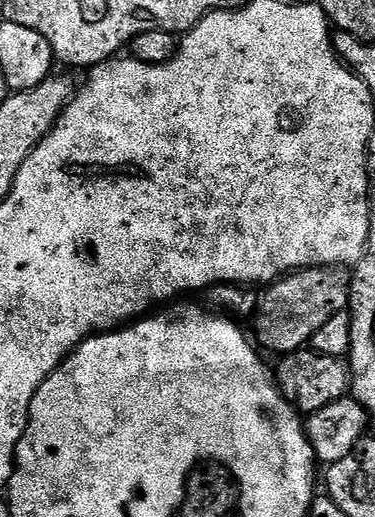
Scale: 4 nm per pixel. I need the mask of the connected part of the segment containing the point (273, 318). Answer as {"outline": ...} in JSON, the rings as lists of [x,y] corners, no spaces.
{"outline":[[[343,266],[303,267],[300,271],[289,271],[281,275],[265,290],[269,290],[265,295],[259,296],[254,312],[255,342],[265,352],[273,351],[276,357],[307,348],[314,333],[318,333],[318,329],[322,329],[330,317],[348,310],[351,280],[351,274]]]}

